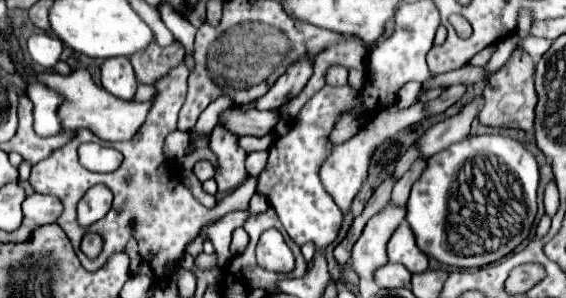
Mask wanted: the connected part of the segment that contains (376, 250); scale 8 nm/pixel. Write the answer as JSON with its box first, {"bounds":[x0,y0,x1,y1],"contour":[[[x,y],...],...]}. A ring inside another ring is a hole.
{"bounds":[351,204,405,280],"contour":[[[389,204],[383,212],[367,222],[361,238],[353,246],[351,268],[355,274],[373,280],[375,270],[387,264],[387,242],[403,218],[405,210]]]}

